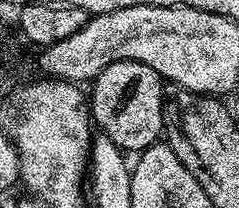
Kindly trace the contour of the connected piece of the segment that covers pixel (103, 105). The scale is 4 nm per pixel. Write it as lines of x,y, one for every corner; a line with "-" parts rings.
117,61
100,71
92,88
88,93
90,115
93,124
102,128
101,136
112,139
118,149
130,155
159,144
164,133
164,82
152,67
135,61

